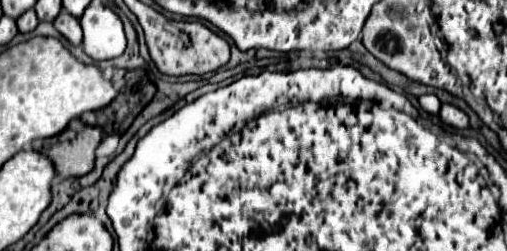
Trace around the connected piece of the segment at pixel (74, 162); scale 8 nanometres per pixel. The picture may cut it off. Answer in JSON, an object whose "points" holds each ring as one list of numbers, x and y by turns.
{"points":[[85,126,73,136,73,140,41,140,35,144,35,148,53,162,59,178,69,178,83,176,93,170,95,148,99,146,99,142,101,130]]}

